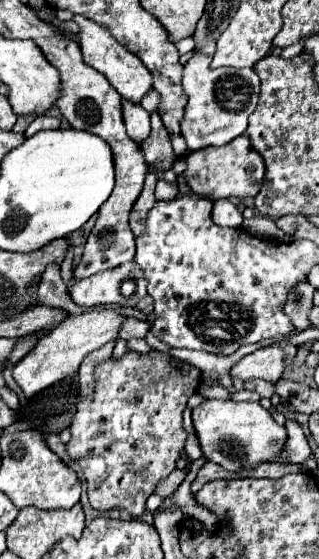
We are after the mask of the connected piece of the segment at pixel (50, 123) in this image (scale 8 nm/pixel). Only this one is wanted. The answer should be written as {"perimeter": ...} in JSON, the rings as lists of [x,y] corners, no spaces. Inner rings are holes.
{"perimeter":[[[40,115],[40,117],[36,117],[30,125],[28,125],[28,129],[26,129],[26,137],[30,137],[30,135],[34,135],[34,133],[38,133],[38,131],[42,131],[42,129],[60,129],[60,119],[56,119],[56,117],[48,117],[48,115]]]}

